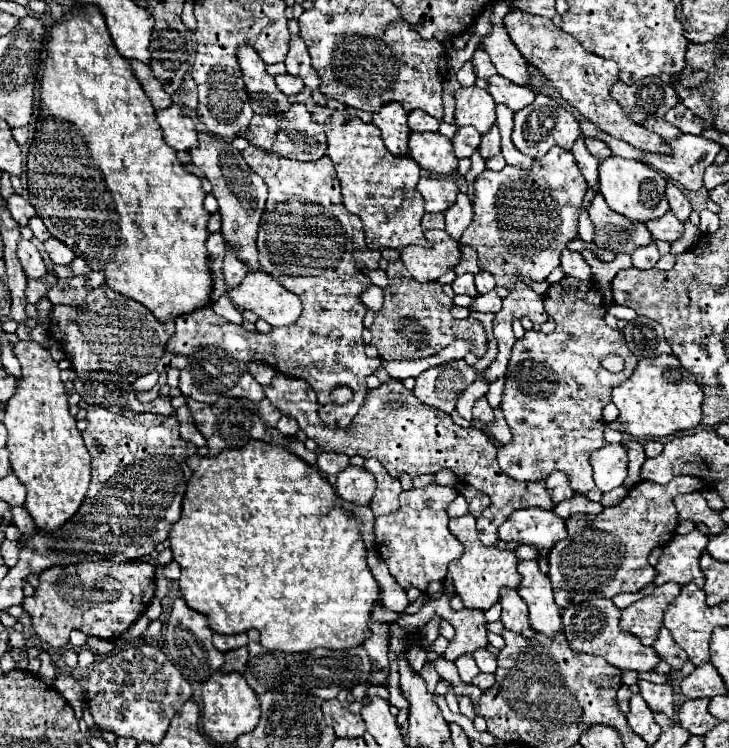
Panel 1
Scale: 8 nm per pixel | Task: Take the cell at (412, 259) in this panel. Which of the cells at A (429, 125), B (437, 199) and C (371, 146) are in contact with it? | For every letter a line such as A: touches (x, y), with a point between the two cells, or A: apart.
A: apart
B: apart
C: touches (419, 245)

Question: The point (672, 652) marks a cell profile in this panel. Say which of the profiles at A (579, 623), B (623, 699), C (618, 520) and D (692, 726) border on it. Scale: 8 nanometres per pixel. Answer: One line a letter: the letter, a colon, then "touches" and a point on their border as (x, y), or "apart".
A: touches (656, 652)
B: apart
C: apart
D: apart

